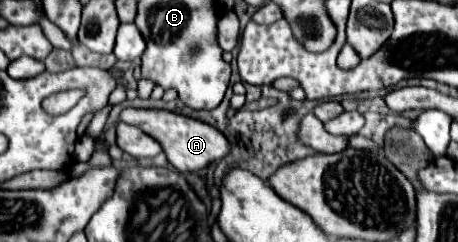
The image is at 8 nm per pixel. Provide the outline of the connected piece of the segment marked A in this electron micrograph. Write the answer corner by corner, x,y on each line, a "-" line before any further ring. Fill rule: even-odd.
125,107
121,111
121,121
139,127
147,135
151,135
155,141
159,141
167,161
181,173
199,171
199,169
207,167
211,161
219,161
229,153
229,141
225,139
225,135
219,129
215,129
199,119
191,119
191,117
179,115
179,113
173,113
167,109

